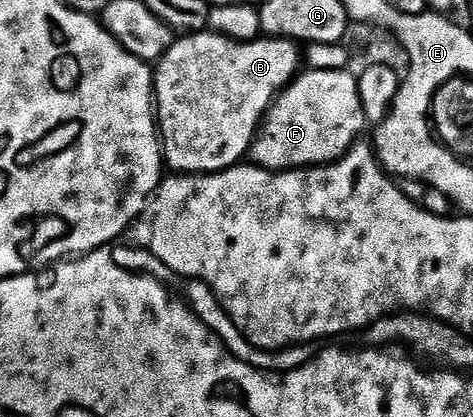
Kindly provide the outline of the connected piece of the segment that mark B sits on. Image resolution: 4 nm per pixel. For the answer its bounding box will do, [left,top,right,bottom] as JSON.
[177,37,301,175]

